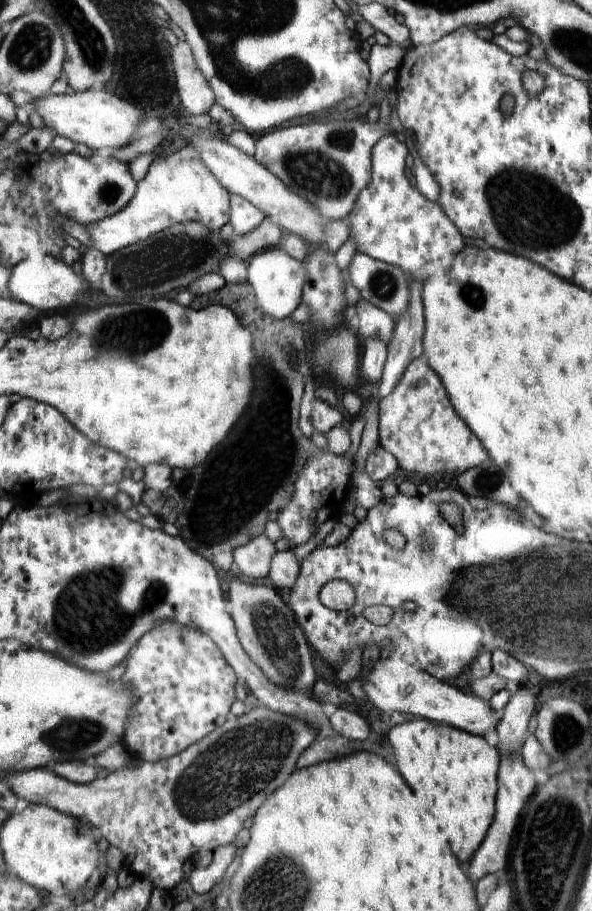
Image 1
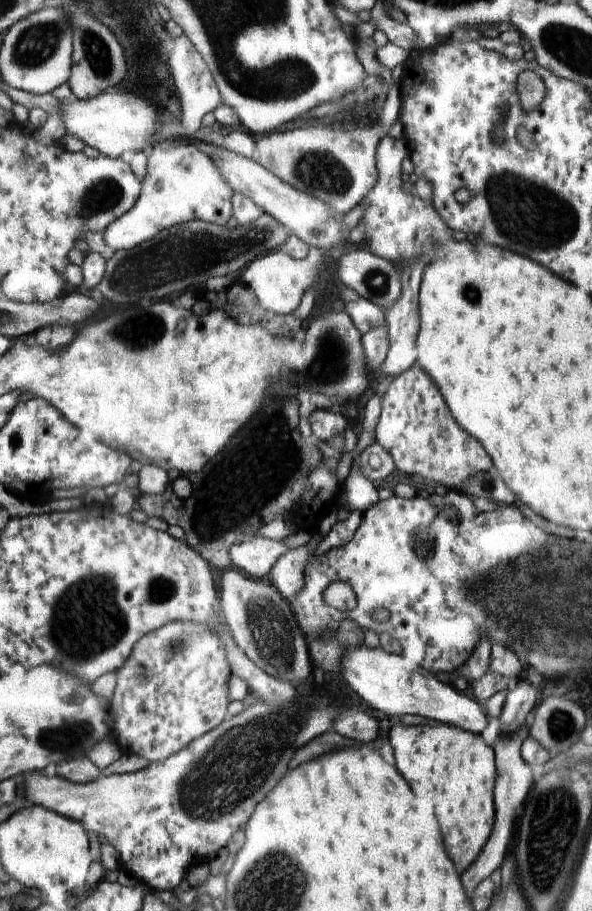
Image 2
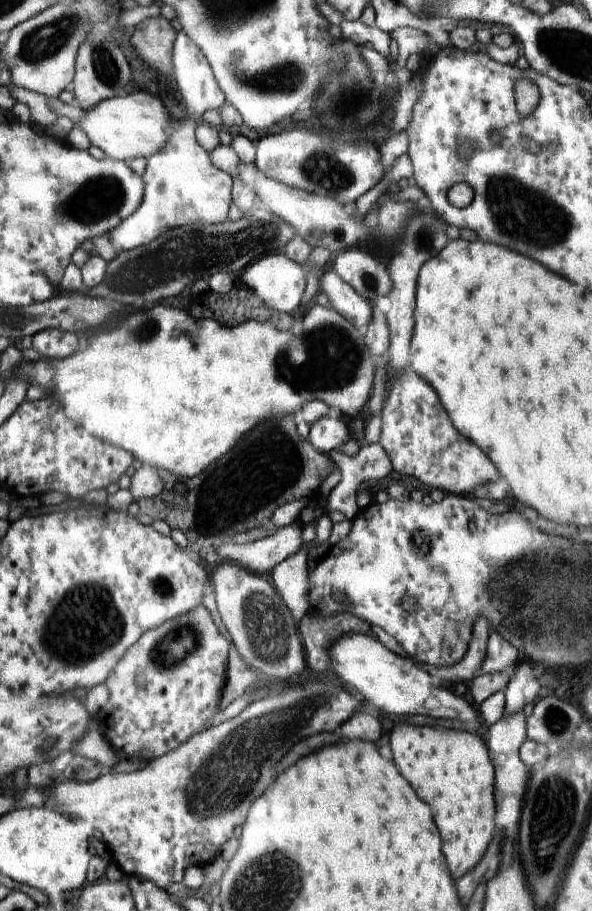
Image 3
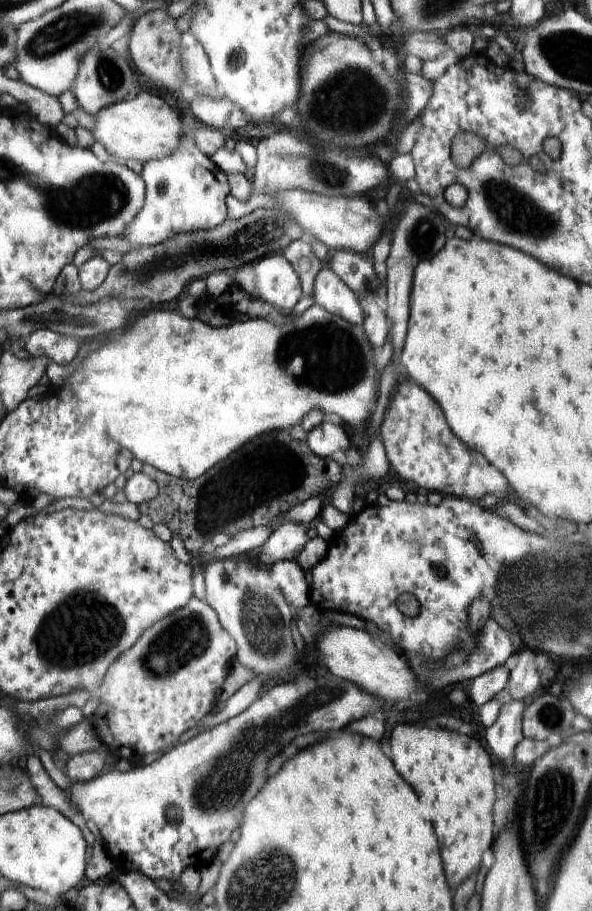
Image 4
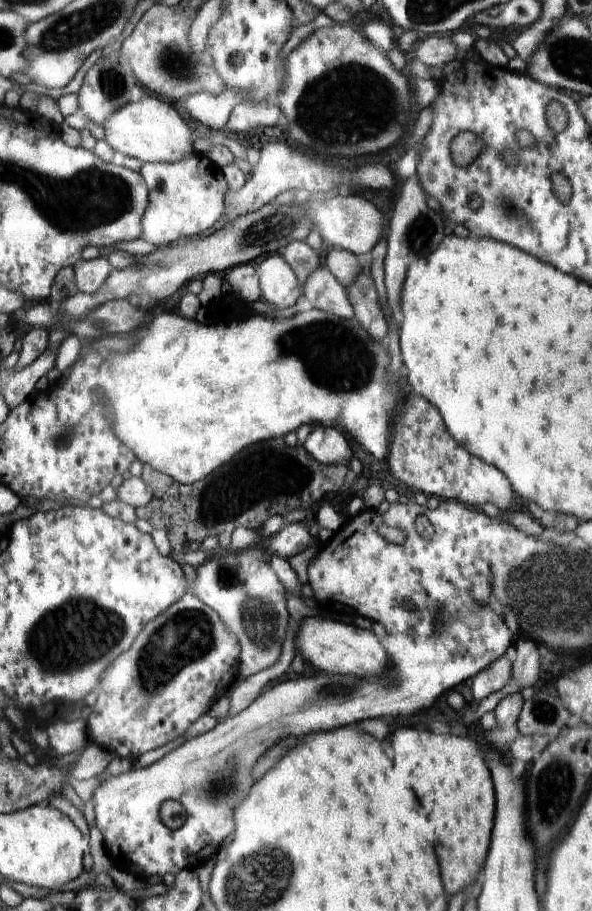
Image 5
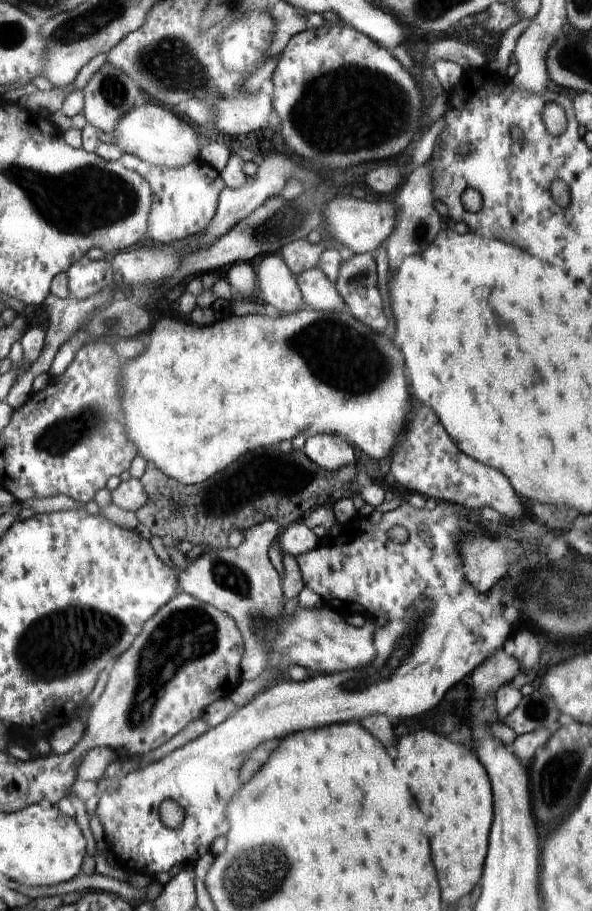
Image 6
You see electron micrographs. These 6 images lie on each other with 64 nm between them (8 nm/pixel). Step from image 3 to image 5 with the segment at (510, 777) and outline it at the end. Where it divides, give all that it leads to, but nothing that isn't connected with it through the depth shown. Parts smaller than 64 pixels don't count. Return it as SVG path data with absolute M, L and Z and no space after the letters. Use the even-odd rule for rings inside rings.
M514 692L508 696L502 696L495 707L496 728L486 734L496 753L508 755L509 744L519 735L518 714L523 706L522 694Z

